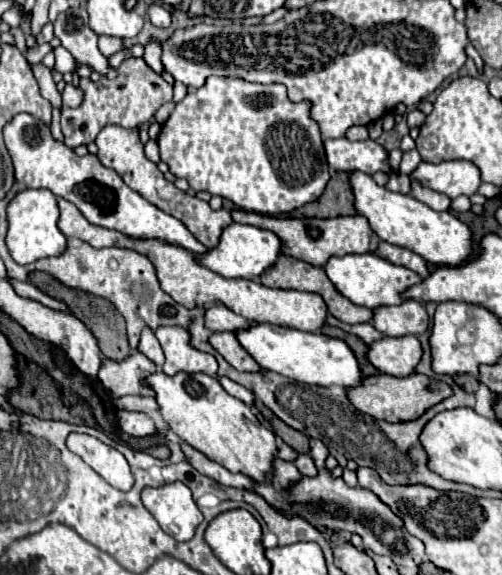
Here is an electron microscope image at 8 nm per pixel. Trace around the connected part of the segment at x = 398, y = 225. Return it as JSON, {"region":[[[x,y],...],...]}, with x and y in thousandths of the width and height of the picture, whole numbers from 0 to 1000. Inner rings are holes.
{"region":[[[699,299],[699,327],[707,337],[711,369],[735,379],[739,397],[759,417],[815,431],[867,463],[918,463],[942,442],[938,397],[898,369],[867,369],[851,355],[811,337],[775,334],[763,323],[751,323],[747,313],[723,299]]]}

